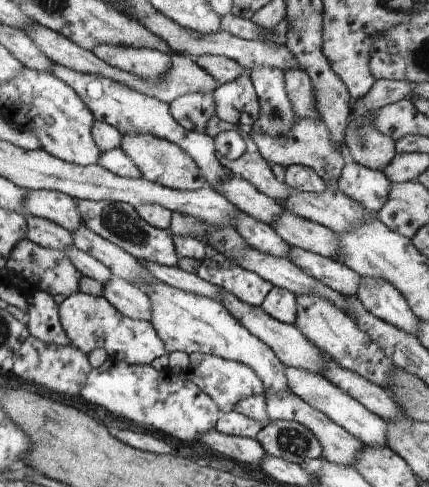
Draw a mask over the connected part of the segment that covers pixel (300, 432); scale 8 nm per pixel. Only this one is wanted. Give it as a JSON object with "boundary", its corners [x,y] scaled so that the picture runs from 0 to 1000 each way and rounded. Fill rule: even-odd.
{"boundary":[[[632,862],[597,901],[625,932],[685,949],[755,938],[746,903],[718,877],[681,862]]]}

